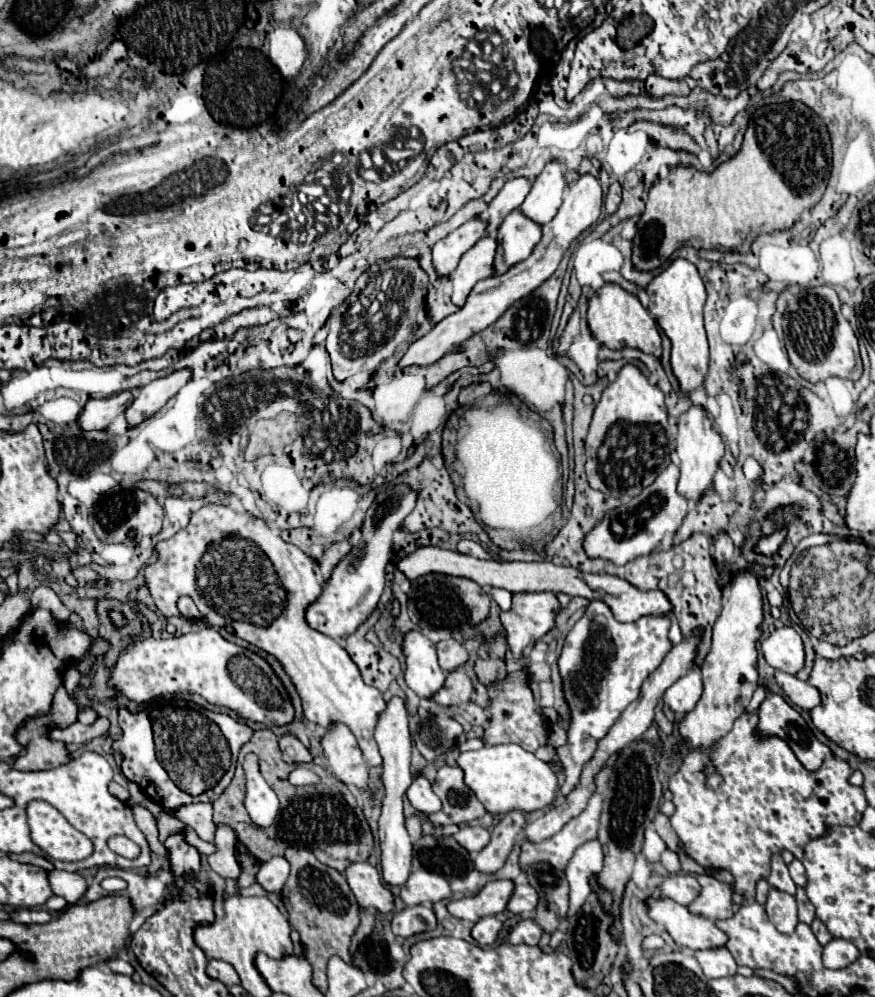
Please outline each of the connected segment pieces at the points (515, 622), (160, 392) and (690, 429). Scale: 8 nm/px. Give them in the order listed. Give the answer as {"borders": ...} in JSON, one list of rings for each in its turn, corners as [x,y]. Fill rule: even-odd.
{"borders":[[[[514,593],[512,609],[500,613],[508,645],[516,659],[526,657],[534,643],[554,625],[560,601],[554,593]]],[[[178,369],[172,371],[166,377],[160,377],[146,387],[140,389],[134,403],[126,409],[126,419],[130,425],[142,423],[146,417],[152,417],[158,409],[164,407],[164,403],[180,391],[180,387],[192,377],[190,369]]],[[[692,405],[678,417],[678,437],[676,437],[676,453],[680,457],[680,483],[678,493],[686,499],[698,499],[712,485],[712,477],[716,467],[724,455],[724,443],[720,435],[712,427],[712,419],[706,409]]]]}

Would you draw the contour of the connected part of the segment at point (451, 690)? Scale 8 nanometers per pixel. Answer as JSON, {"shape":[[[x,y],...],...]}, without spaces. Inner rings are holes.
{"shape":[[[460,667],[460,669],[454,669],[448,673],[444,687],[432,699],[438,705],[452,707],[452,705],[460,705],[460,703],[470,701],[470,695],[472,695],[472,681],[466,675],[466,671]]]}

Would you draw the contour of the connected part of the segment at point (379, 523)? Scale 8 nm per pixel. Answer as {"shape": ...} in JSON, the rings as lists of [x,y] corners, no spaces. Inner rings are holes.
{"shape":[[[390,485],[386,491],[380,491],[374,503],[368,507],[362,523],[362,541],[352,547],[348,555],[334,567],[328,581],[324,581],[322,595],[306,607],[306,623],[328,635],[328,637],[346,637],[362,625],[368,615],[376,609],[378,599],[384,589],[384,569],[392,557],[392,535],[402,527],[408,513],[414,509],[420,491],[410,485]]]}

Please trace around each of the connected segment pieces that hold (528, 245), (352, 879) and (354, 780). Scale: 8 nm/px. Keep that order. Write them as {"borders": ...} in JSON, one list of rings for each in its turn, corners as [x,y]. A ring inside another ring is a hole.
{"borders":[[[[520,209],[512,211],[498,227],[496,275],[506,273],[512,265],[524,261],[542,237],[542,225],[528,219]]],[[[358,861],[358,863],[350,863],[346,867],[344,875],[346,875],[348,885],[360,907],[364,907],[364,909],[372,907],[382,913],[392,911],[392,907],[394,907],[392,893],[384,885],[376,867],[372,867],[368,861]]],[[[332,721],[322,735],[322,749],[334,775],[358,789],[368,787],[368,765],[360,753],[354,733],[338,721]]]]}

